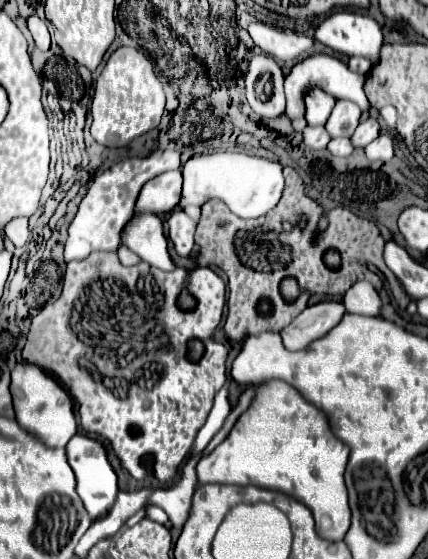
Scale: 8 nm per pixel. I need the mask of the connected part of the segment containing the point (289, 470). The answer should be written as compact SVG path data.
M266 379L256 385L250 407L240 415L230 435L198 461L200 483L256 485L286 493L302 501L316 517L316 531L328 541L344 539L350 527L348 493L344 469L348 445L330 429L322 409L302 397L298 389L282 379Z

